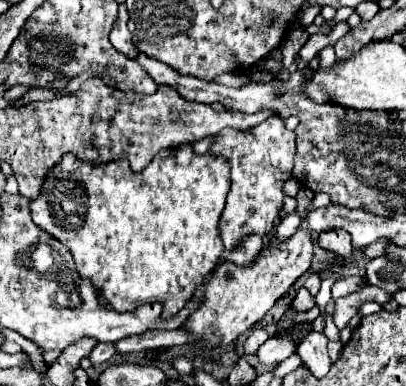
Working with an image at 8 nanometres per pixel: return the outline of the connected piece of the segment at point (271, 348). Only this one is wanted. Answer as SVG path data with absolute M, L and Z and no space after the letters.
M270 337L264 345L260 345L260 349L256 351L256 359L260 363L266 363L266 365L278 365L280 361L284 361L286 357L290 357L294 351L296 351L296 345L292 345L296 341L290 339L276 339L276 337Z

